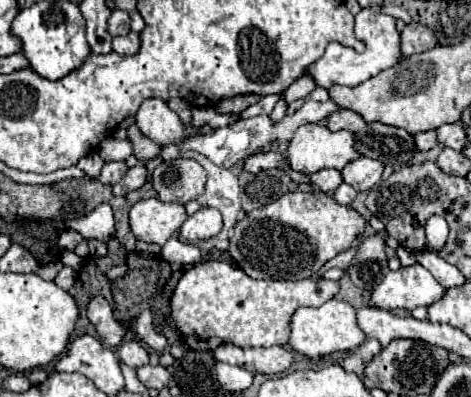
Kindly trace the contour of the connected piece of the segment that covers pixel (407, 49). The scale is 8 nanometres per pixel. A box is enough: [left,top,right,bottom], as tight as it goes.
[402,22,438,56]

